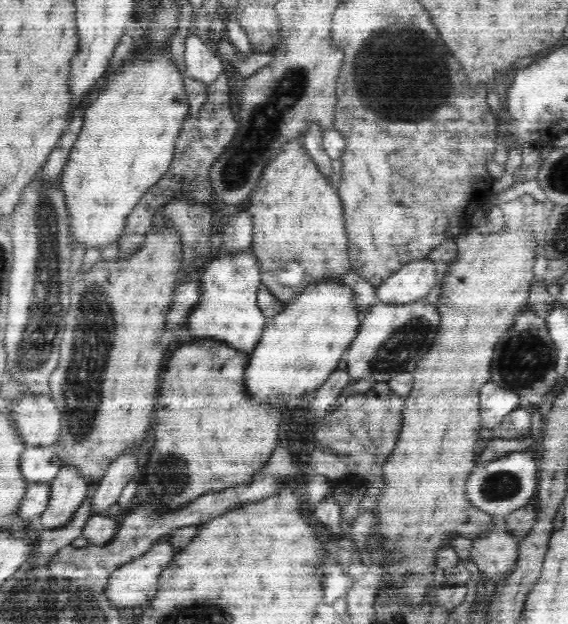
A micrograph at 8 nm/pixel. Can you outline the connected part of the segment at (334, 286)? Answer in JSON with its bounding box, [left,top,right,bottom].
[245,281,361,405]

